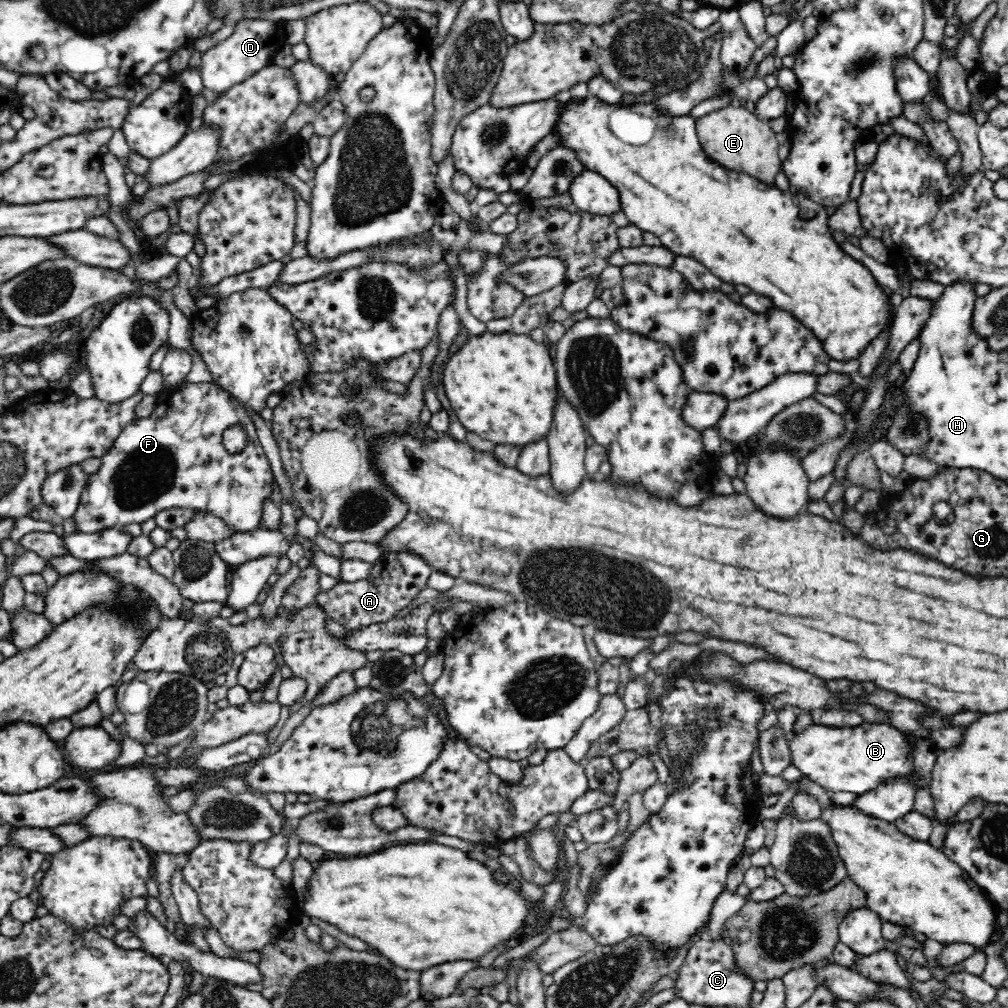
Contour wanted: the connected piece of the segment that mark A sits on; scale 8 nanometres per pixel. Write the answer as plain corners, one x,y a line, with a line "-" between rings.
383,552
372,563
370,576
358,582
337,582
328,592
314,596
314,602
320,604
329,618
334,619
353,631
363,626
388,622
394,618
398,610
406,608
418,592
427,586
431,572
434,569
417,554
409,552

